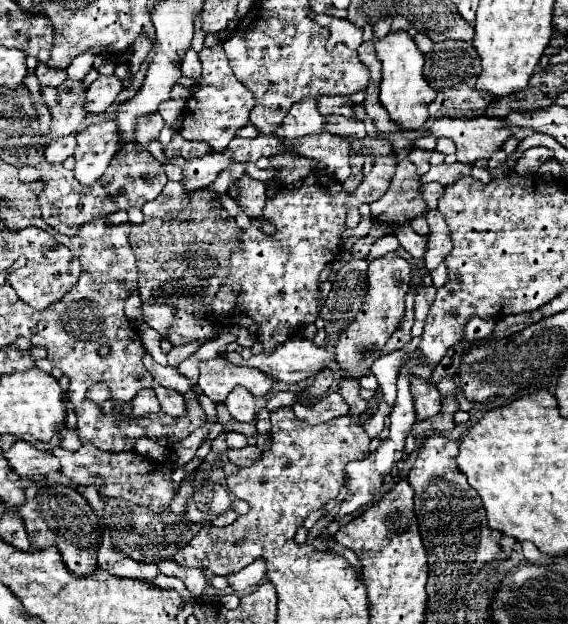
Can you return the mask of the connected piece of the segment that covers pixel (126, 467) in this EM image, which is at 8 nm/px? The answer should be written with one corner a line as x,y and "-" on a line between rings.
82,445
78,451
64,451
62,447
54,447
52,453
62,463
62,473
76,485
92,485
96,479
102,481
100,495
104,497
122,497
130,503
148,507
152,513
162,513
162,509
170,507
176,489
172,481
172,469
154,461
150,455
140,455
136,451
100,451
92,445

